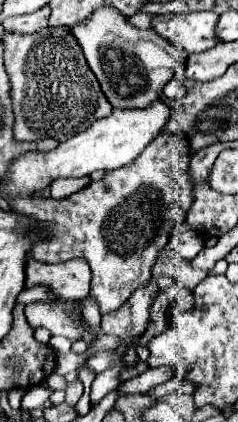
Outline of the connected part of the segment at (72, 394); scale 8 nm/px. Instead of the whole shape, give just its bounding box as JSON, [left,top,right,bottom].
[66,378,84,406]

